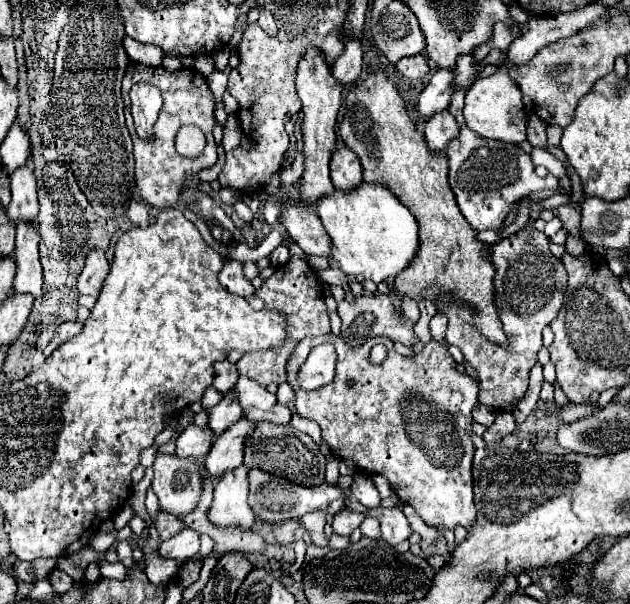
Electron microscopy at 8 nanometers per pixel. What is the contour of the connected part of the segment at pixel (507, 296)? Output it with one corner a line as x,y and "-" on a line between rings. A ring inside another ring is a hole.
528,220
524,228
490,246
490,252
496,266
494,306
498,308
510,346
498,348
488,344
490,348
486,348
486,338
472,330
472,310
468,306
438,302
438,310
448,316
446,342
458,346
468,364
480,376
478,402
498,410
504,404
518,402
528,388
530,370
536,364
538,350
542,348
542,328
556,318
562,306
562,296
566,292
566,270
564,264
552,256
550,240
534,226
534,220

